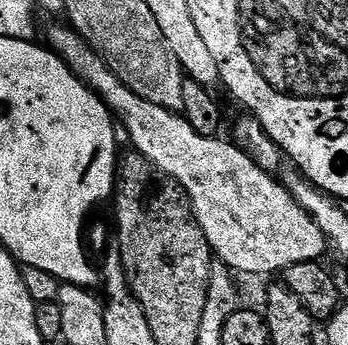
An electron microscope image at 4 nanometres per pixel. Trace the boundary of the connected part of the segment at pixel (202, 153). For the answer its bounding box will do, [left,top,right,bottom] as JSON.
[45,25,328,275]

